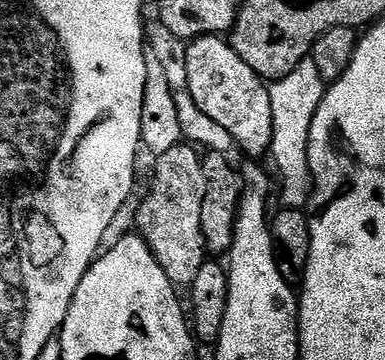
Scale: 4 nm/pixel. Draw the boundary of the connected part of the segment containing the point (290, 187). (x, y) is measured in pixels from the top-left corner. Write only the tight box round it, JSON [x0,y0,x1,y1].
[269,57,327,210]

